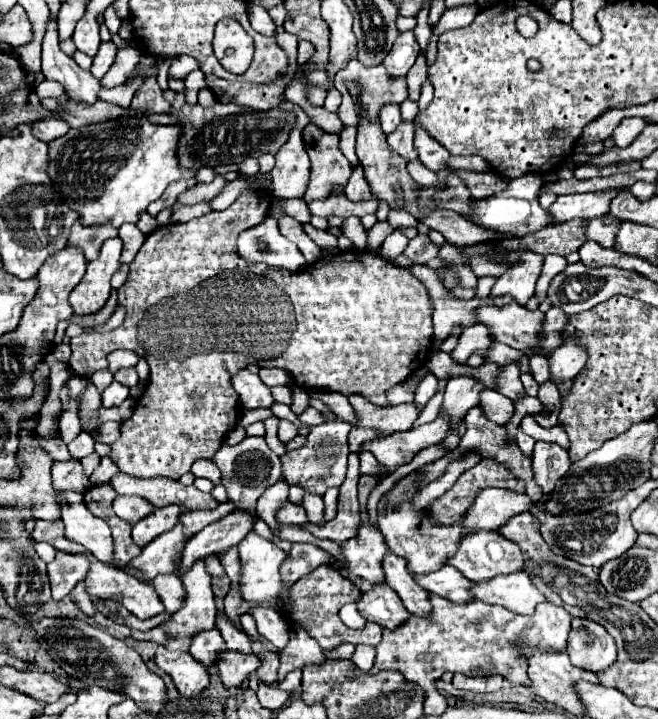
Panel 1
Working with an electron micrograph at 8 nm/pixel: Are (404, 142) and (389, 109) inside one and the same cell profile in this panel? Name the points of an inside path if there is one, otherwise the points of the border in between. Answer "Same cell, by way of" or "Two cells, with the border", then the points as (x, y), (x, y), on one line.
Two cells, with the border (387, 135), (391, 135), (391, 133), (398, 127), (398, 124), (400, 124), (400, 122), (403, 121)

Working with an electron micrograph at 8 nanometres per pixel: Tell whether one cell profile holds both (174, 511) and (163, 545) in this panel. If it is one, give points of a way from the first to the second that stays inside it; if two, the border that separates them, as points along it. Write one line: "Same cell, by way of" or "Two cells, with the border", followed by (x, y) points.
Two cells, with the border (141, 549), (151, 544), (152, 540), (155, 540), (158, 536), (171, 532), (179, 521)

